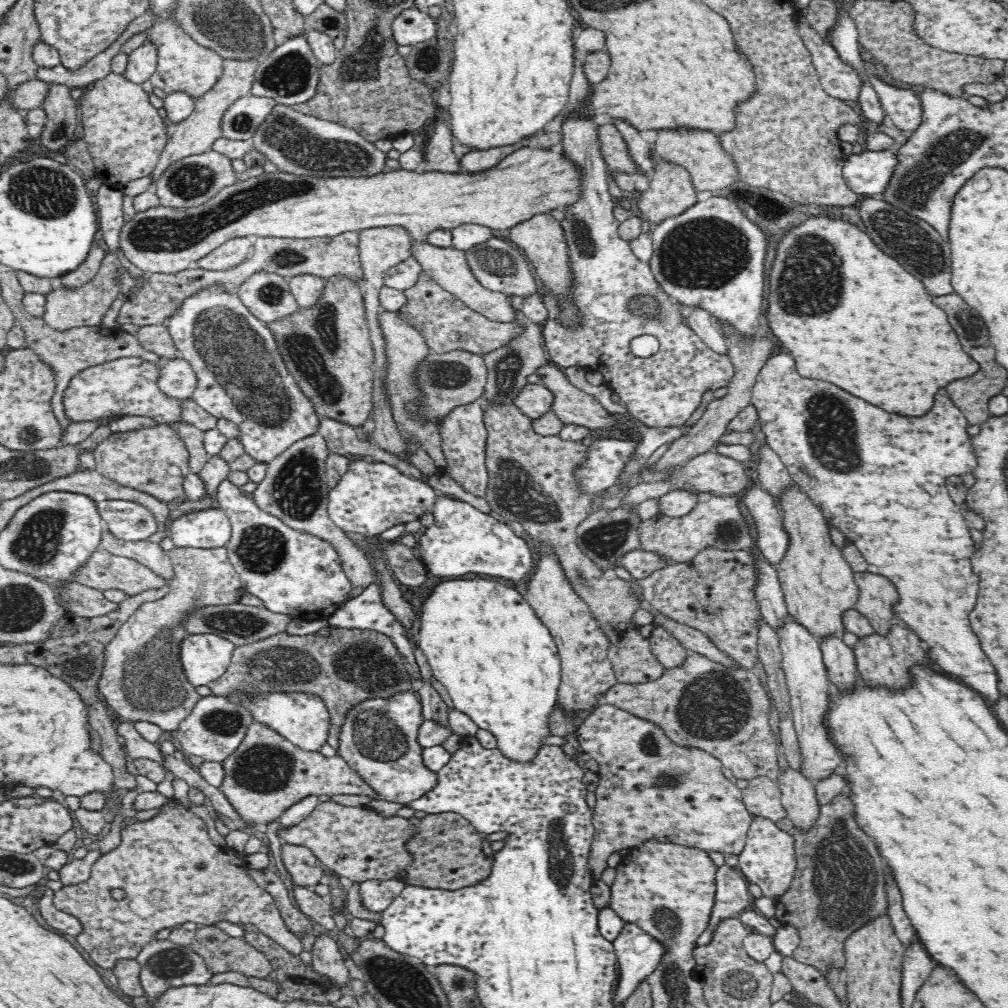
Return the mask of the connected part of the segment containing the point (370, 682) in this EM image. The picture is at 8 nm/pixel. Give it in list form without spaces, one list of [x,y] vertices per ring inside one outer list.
[[[322,623],[312,634],[290,635],[286,631],[269,636],[264,640],[246,643],[235,647],[226,672],[212,682],[209,687],[214,695],[226,696],[237,689],[246,695],[260,695],[274,692],[302,692],[316,694],[326,703],[331,716],[330,734],[327,742],[336,750],[339,747],[339,736],[346,715],[351,708],[366,699],[389,699],[402,692],[414,692],[414,676],[404,657],[386,634],[377,630],[360,630],[359,628],[338,628]]]

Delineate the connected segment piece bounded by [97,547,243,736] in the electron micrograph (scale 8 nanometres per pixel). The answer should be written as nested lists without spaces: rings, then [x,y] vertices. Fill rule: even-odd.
[[[226,547],[212,548],[212,550],[175,548],[167,554],[176,573],[174,580],[168,585],[170,592],[165,598],[140,604],[128,621],[117,631],[116,636],[104,646],[104,664],[102,664],[101,680],[97,683],[97,690],[102,694],[107,706],[121,716],[121,720],[154,723],[168,736],[172,731],[178,730],[179,724],[201,699],[196,688],[186,679],[178,658],[178,644],[187,634],[181,628],[185,615],[190,615],[201,606],[238,603],[243,587],[239,575],[228,559]]]

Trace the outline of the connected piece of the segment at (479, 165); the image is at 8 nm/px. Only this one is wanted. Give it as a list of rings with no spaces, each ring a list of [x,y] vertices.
[[[533,136],[522,138],[519,142],[509,146],[491,147],[487,150],[473,150],[466,153],[459,161],[464,171],[480,172],[480,170],[486,170],[490,166],[496,166],[498,162],[504,160],[514,151],[528,147],[532,138]]]

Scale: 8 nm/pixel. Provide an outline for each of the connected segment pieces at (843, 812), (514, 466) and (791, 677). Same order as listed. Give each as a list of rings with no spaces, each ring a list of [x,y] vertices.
[[[838,795],[831,802],[824,804],[824,806],[820,806],[820,810],[818,810],[818,818],[817,824],[810,827],[809,830],[801,830],[798,827],[794,827],[790,831],[790,835],[794,837],[794,850],[796,854],[796,870],[794,870],[794,877],[792,878],[792,882],[790,882],[790,888],[782,894],[777,899],[779,903],[778,907],[778,921],[784,925],[793,926],[798,933],[800,942],[793,952],[794,960],[805,964],[816,967],[820,973],[822,973],[822,977],[826,979],[826,982],[829,984],[829,978],[827,978],[827,974],[832,969],[838,969],[838,971],[843,970],[845,965],[845,954],[844,954],[844,942],[845,940],[852,934],[855,930],[858,930],[860,927],[863,927],[866,923],[873,921],[875,918],[884,916],[887,914],[886,906],[888,906],[888,902],[886,902],[886,890],[884,890],[884,886],[886,884],[880,884],[880,878],[884,878],[884,870],[886,870],[886,864],[882,862],[882,858],[880,858],[880,854],[878,854],[878,848],[874,846],[874,840],[872,838],[868,838],[866,833],[857,826],[854,818],[854,803],[852,803],[852,799],[849,796]]]
[[[485,396],[481,399],[483,405],[483,423],[488,436],[486,438],[485,465],[488,471],[488,484],[484,499],[492,513],[499,518],[520,522],[524,528],[525,536],[532,540],[539,540],[544,545],[550,545],[556,557],[564,569],[566,579],[570,581],[572,589],[578,593],[590,608],[595,620],[600,623],[600,628],[610,639],[609,659],[617,683],[639,684],[651,682],[661,678],[664,666],[660,665],[658,659],[650,651],[649,638],[642,637],[638,633],[637,624],[633,624],[633,615],[639,609],[638,598],[642,599],[640,586],[630,584],[626,580],[616,578],[608,580],[606,572],[603,572],[592,560],[589,560],[577,546],[578,525],[590,516],[596,506],[594,496],[582,495],[574,485],[574,468],[580,464],[586,456],[586,446],[579,441],[564,440],[558,435],[536,434],[532,428],[532,419],[520,412],[514,404],[496,404],[487,400]]]
[[[789,614],[785,624],[776,628],[776,634],[779,638],[782,666],[790,695],[790,710],[794,730],[796,737],[798,737],[800,753],[802,753],[802,764],[800,764],[799,770],[804,777],[815,784],[833,774],[834,770],[838,768],[838,764],[842,762],[842,756],[838,753],[836,746],[830,743],[828,729],[822,721],[824,712],[830,708],[828,692],[832,690],[832,685],[827,676],[819,639],[812,636],[805,626],[796,622],[796,619],[790,617]]]

